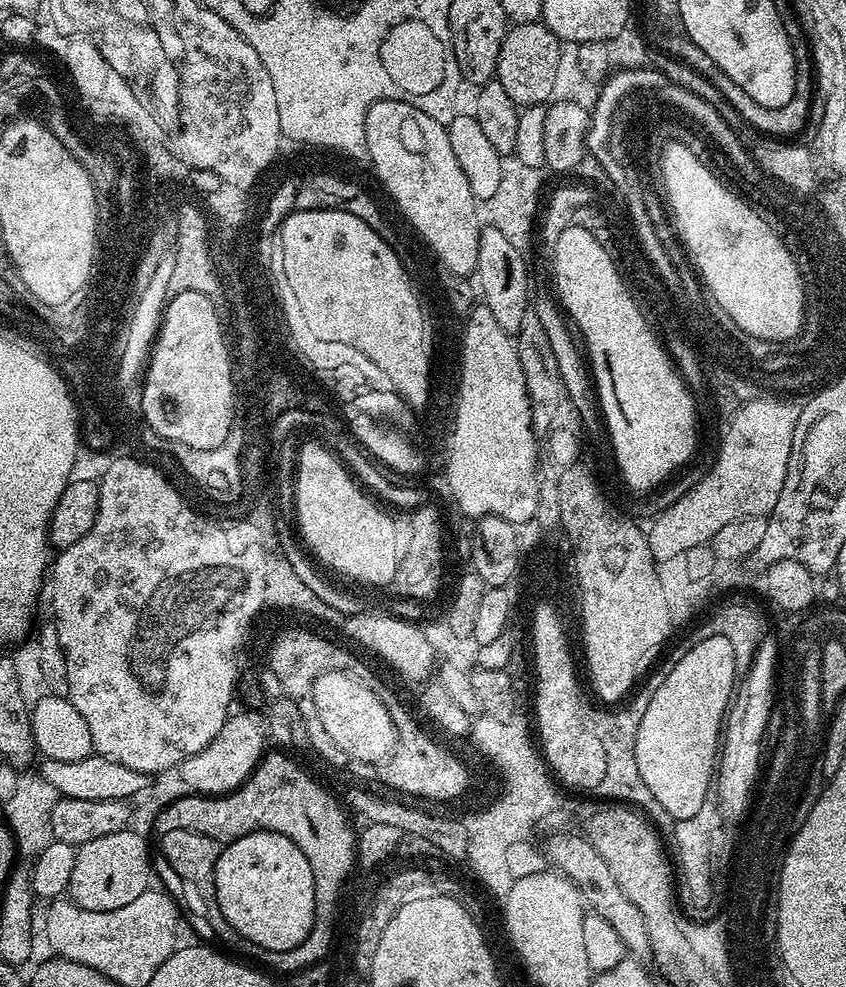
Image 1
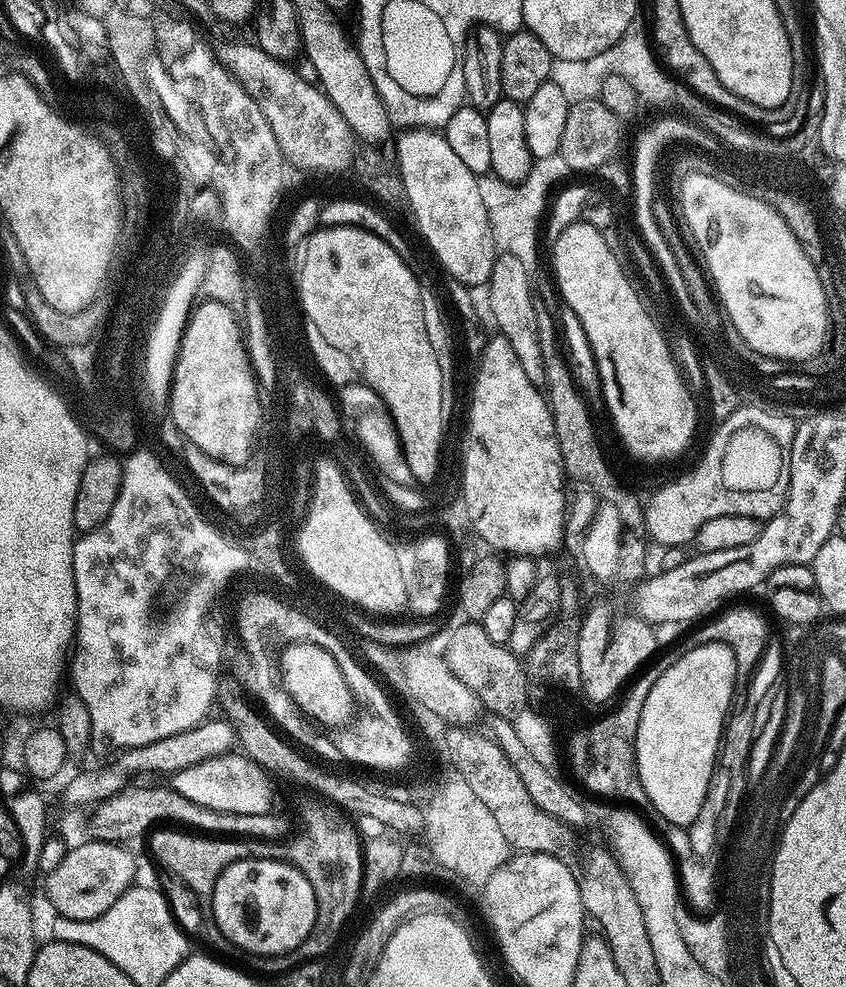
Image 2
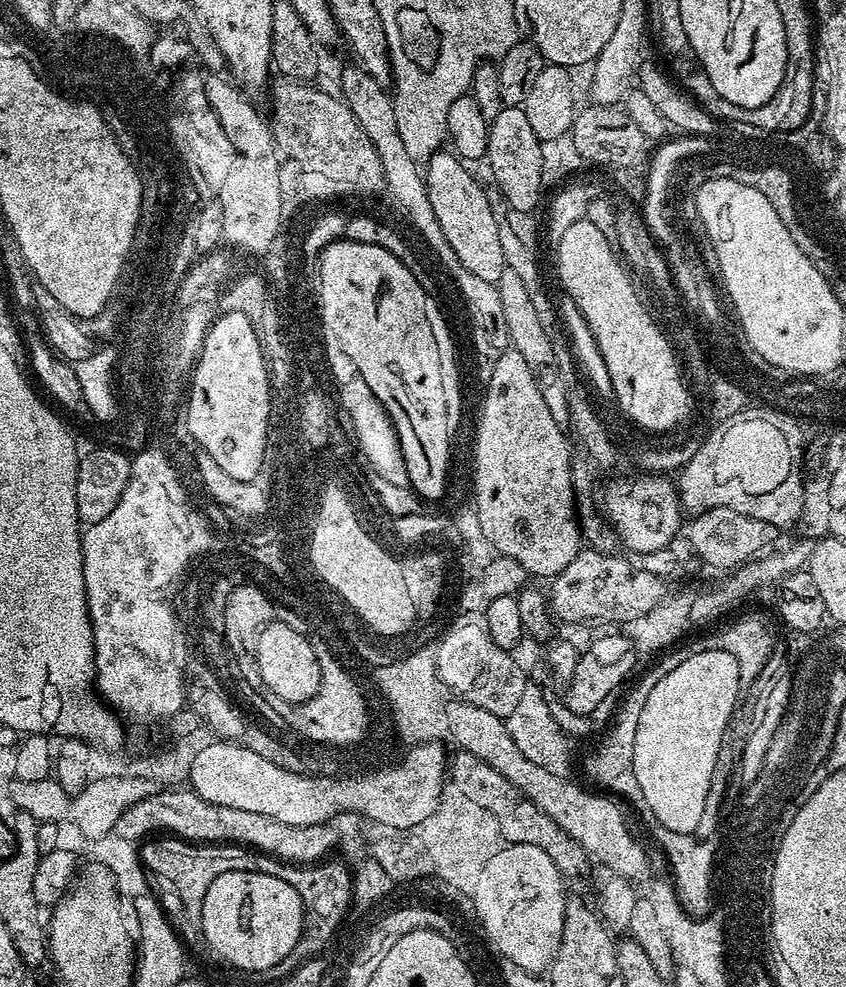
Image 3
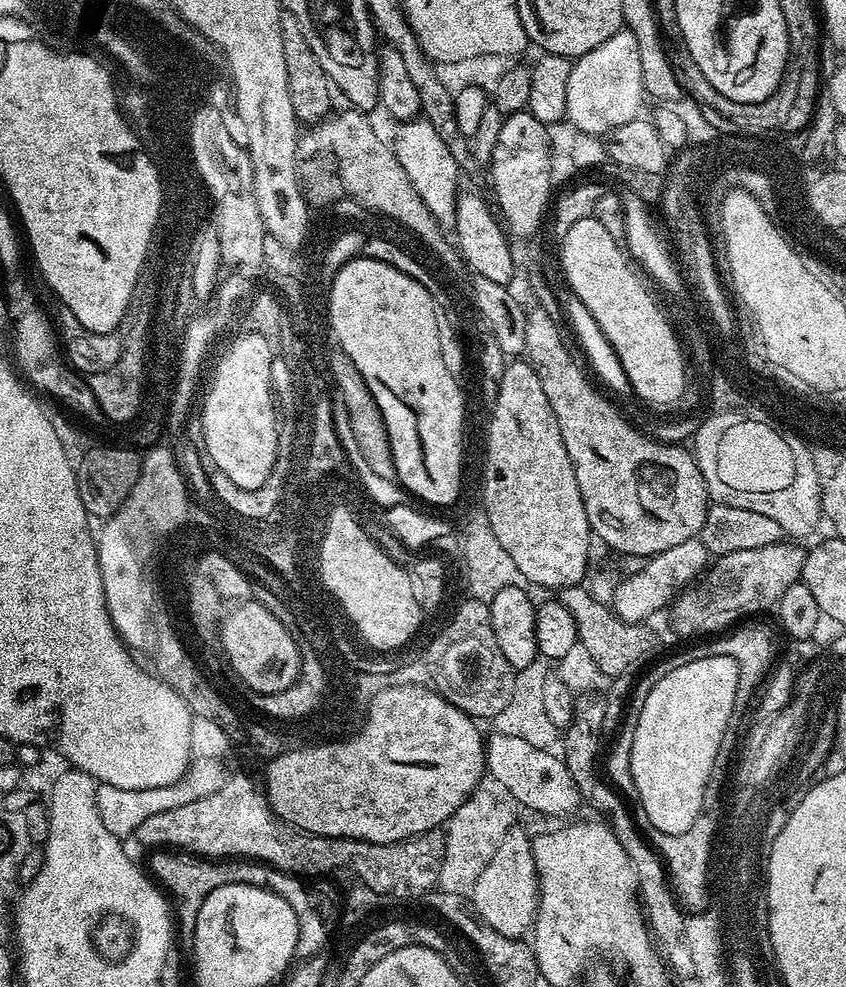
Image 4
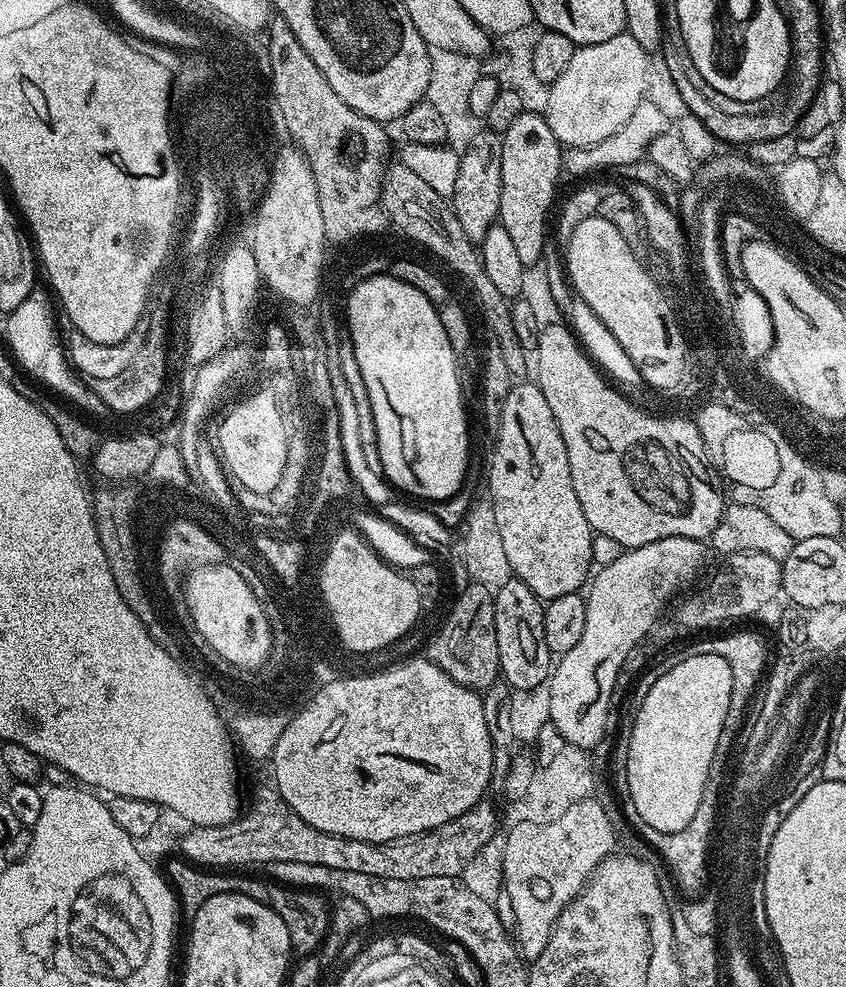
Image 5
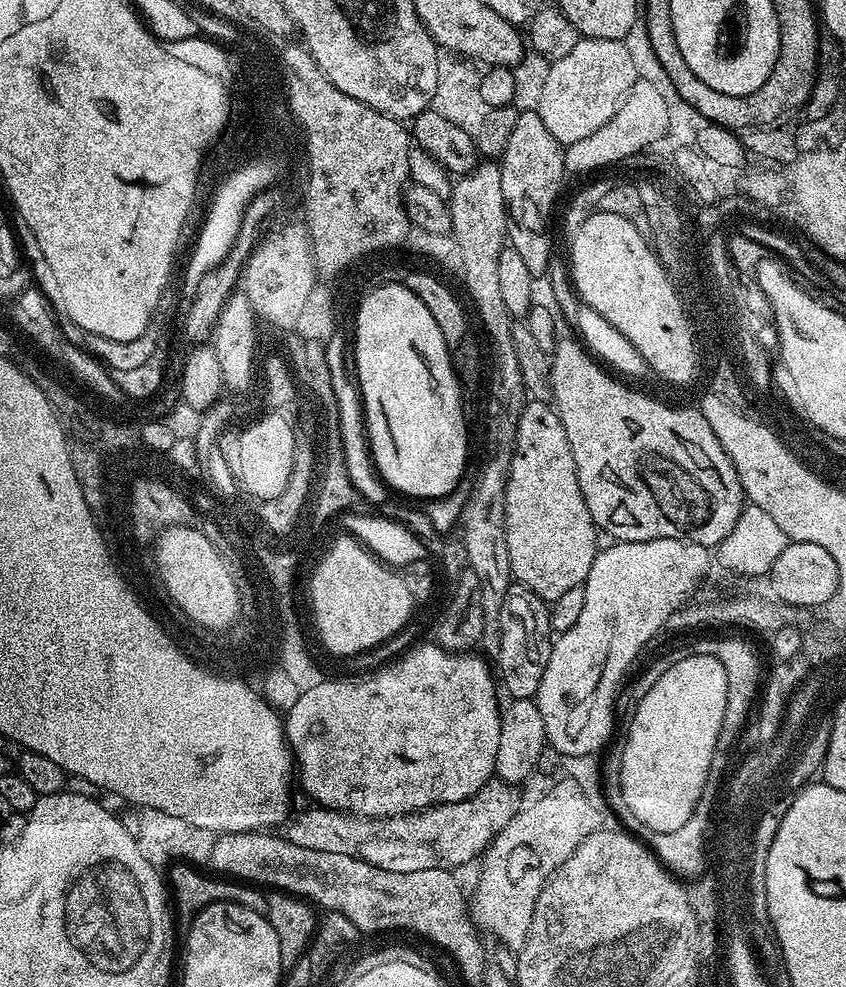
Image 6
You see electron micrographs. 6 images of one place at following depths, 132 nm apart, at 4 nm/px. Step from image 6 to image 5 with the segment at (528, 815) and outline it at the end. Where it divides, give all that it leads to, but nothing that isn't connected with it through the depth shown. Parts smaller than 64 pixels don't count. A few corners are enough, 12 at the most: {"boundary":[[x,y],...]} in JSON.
{"boundary":[[598,799],[503,837],[525,961],[618,844]]}

